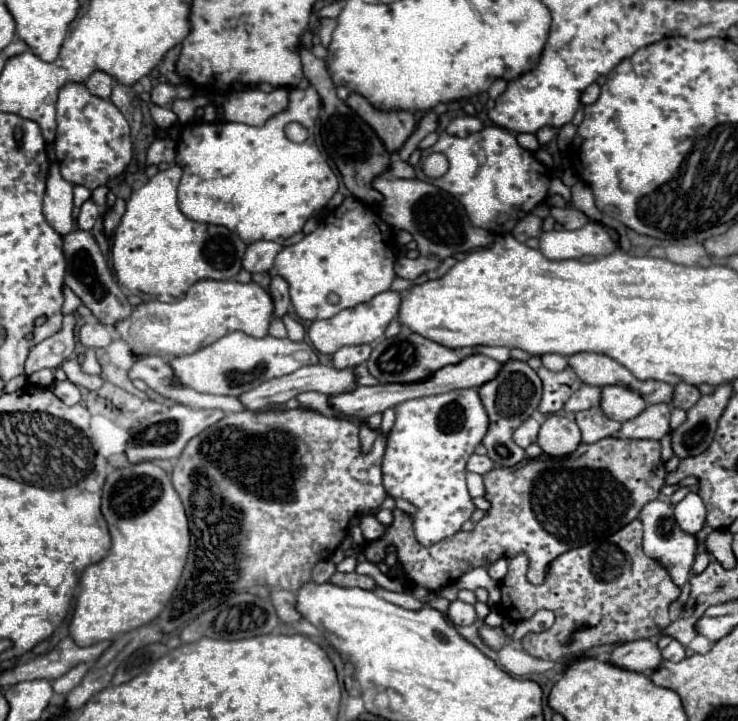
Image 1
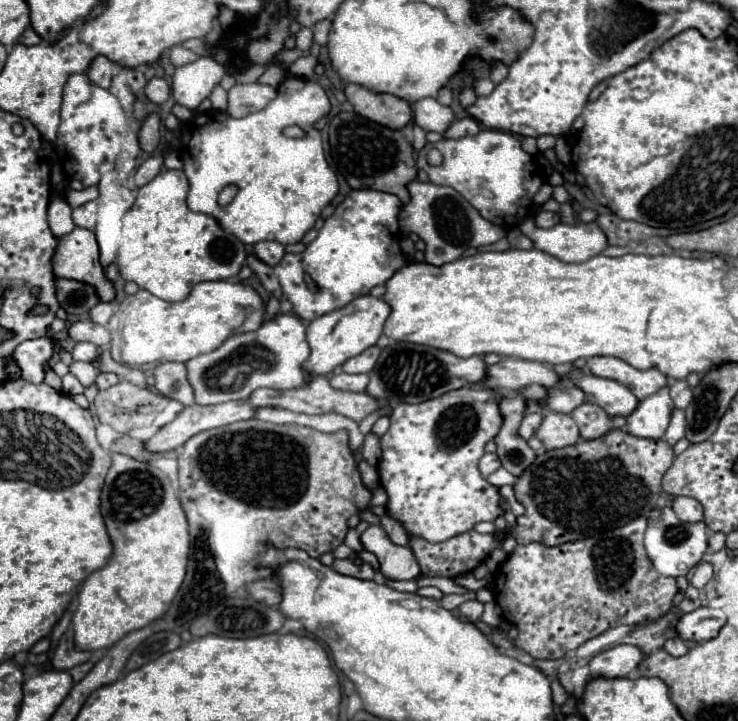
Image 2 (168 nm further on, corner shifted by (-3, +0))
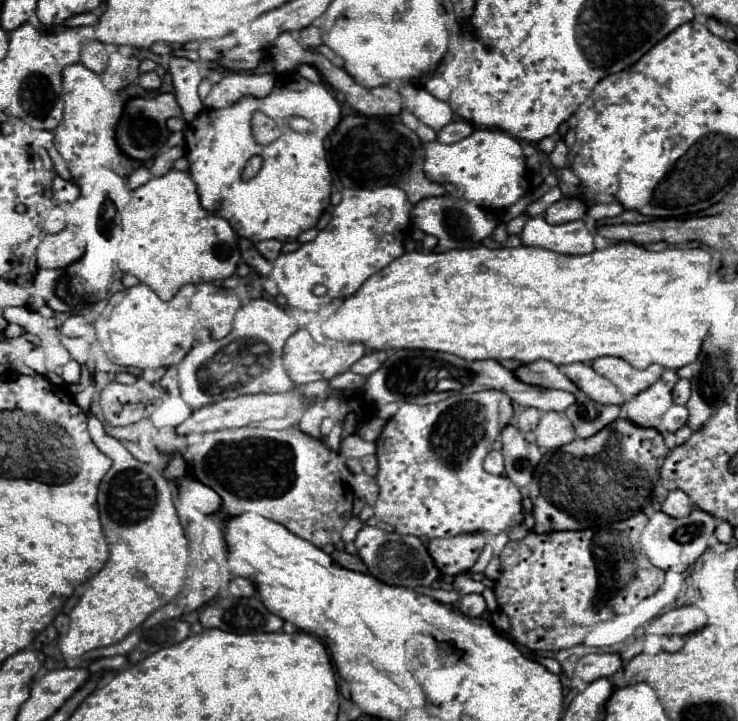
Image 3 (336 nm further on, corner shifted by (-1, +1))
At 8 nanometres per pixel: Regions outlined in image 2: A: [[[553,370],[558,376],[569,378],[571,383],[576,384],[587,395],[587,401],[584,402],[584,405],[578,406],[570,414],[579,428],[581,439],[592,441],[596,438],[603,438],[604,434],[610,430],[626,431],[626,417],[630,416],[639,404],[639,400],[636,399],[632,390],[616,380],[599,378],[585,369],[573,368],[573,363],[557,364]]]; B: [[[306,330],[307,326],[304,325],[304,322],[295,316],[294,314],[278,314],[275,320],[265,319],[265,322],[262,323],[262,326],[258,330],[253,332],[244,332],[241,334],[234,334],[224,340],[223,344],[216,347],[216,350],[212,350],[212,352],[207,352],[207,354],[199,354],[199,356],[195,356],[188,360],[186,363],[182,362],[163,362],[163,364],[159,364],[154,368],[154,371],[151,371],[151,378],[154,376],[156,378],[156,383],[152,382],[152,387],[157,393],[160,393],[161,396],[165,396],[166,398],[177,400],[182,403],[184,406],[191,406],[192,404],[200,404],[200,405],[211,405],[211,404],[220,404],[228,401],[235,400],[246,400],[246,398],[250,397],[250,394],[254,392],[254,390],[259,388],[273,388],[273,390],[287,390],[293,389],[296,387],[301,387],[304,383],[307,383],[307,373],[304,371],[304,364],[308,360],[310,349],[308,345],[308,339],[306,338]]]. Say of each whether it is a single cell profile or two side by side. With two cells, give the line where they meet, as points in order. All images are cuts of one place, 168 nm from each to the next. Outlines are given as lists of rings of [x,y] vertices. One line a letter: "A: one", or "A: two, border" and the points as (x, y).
A: two, border (587, 401), (595, 403), (609, 415), (625, 418)
B: two, border (185, 363), (187, 380), (193, 390), (195, 402)

